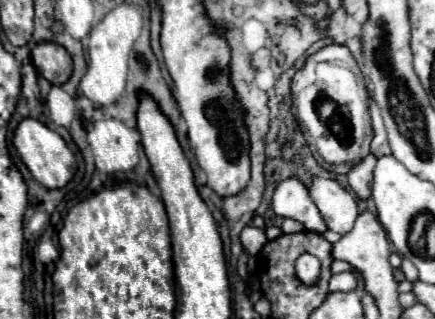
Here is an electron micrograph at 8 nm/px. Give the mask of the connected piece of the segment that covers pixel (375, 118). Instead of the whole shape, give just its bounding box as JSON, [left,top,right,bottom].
[370,99,390,157]

